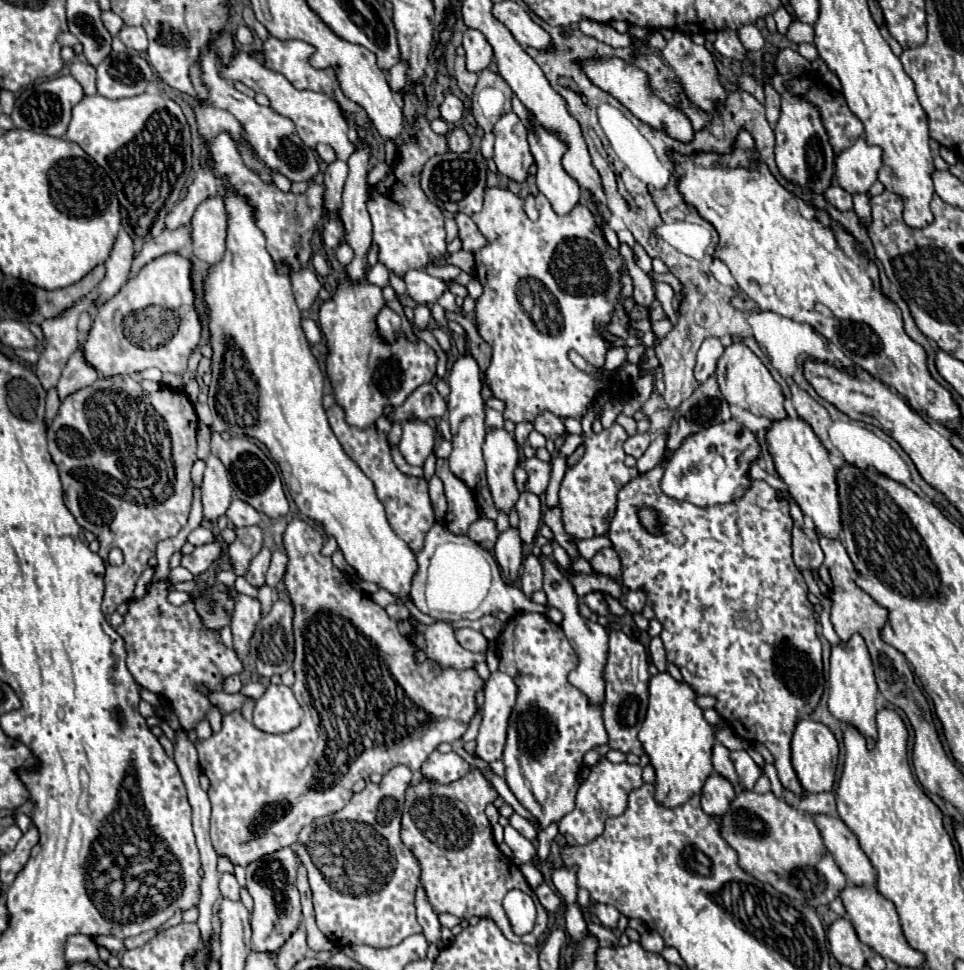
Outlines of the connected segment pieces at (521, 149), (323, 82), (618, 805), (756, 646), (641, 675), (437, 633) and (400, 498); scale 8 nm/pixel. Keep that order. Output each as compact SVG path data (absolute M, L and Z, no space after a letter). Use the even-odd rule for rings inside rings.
M514 112L502 114L494 126L496 146L494 146L494 162L498 172L522 182L528 176L528 168L534 162L528 148L528 130L520 122Z
M270 36L262 46L266 68L286 76L286 80L298 90L314 90L332 96L336 68L314 68L308 62L314 52L316 48L302 40L276 40L274 36Z
M602 758L598 764L592 766L590 776L580 784L576 794L576 808L568 812L560 822L560 834L566 838L570 846L584 846L596 840L604 832L604 820L610 814L622 814L628 804L628 792L642 784L642 766L640 764L612 764L610 760Z
M664 462L658 464L656 468L652 468L648 474L640 474L638 478L630 480L620 492L618 492L618 510L616 510L616 518L612 518L612 524L610 524L610 530L608 530L608 538L612 534L612 544L614 544L614 550L618 552L620 560L622 560L622 582L624 586L628 586L630 590L636 590L636 588L644 588L648 592L648 604L652 606L654 614L656 614L656 620L662 624L662 632L660 632L660 638L664 642L664 648L666 648L666 656L668 656L668 662L676 664L678 670L682 672L682 678L684 682L688 682L698 694L706 694L706 696L714 696L716 698L716 712L732 724L734 732L748 740L748 742L760 742L764 744L776 758L774 766L778 770L778 778L782 782L784 788L796 792L796 794L804 794L798 778L796 778L796 772L792 768L792 758L790 758L790 740L792 740L792 732L794 732L794 726L798 720L804 720L804 718L810 718L812 710L818 706L820 702L820 696L824 692L824 674L822 674L822 646L820 646L820 640L818 640L818 632L816 632L816 624L818 620L814 618L814 608L812 604L808 602L806 594L808 594L808 588L806 588L806 582L800 574L800 570L794 566L792 562L792 548L790 548L790 532L792 532L792 516L790 516L790 510L788 510L788 502L786 500L778 500L776 498L776 490L772 486L768 486L766 482L762 480L754 480L750 490L736 502L730 502L730 504L716 504L716 506L708 506L708 508L698 508L694 504L688 504L688 502L680 502L680 500L672 500L668 496L664 496L660 492L660 478L664 474ZM642 506L650 506L654 510L658 510L660 514L660 520L664 524L664 532L662 536L652 536L638 520L638 510Z
M612 630L604 676L606 676L606 702L602 708L602 718L604 718L604 728L608 732L608 746L624 754L632 752L642 756L644 748L638 740L638 732L642 728L648 708L648 680L650 680L646 648L638 640L626 636L622 630Z
M410 616L408 622L416 634L424 636L426 656L438 668L442 668L442 670L444 668L466 670L466 668L474 668L476 664L484 662L484 654L468 652L458 644L458 640L454 638L454 628L450 626L450 622L438 620L434 624L422 624L414 616Z
M332 404L328 408L328 420L330 426L336 434L336 438L340 440L344 452L362 468L362 472L374 482L376 486L376 494L380 498L380 502L386 508L386 516L388 522L392 526L392 530L404 540L408 542L408 546L414 552L420 552L422 544L424 544L424 536L428 532L428 528L432 528L434 524L434 510L430 504L430 496L428 496L428 482L424 478L414 478L414 476L406 476L402 474L392 456L390 456L390 444L388 444L388 436L386 432L380 432L376 428L376 424L372 424L372 428L356 428L356 426L348 426L344 420L344 408L340 408L340 404Z

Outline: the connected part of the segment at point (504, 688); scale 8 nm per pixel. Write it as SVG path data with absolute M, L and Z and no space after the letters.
M500 670L492 672L484 686L486 702L480 732L476 738L476 752L486 762L502 758L508 732L508 716L512 712L512 704L516 704L516 692L518 688L514 680Z

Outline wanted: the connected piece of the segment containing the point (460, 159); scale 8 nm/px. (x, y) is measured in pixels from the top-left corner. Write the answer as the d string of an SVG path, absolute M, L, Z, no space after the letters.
M474 146L470 152L454 154L446 152L440 156L432 156L422 170L422 190L426 192L428 200L440 206L446 212L464 212L472 216L482 208L482 196L486 188L486 160L480 150Z

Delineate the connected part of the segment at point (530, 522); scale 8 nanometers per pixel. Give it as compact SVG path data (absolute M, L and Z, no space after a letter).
M522 492L516 502L516 510L520 516L520 524L518 524L520 538L524 544L532 544L534 536L538 532L538 526L540 526L540 518L542 518L540 498L536 494Z

